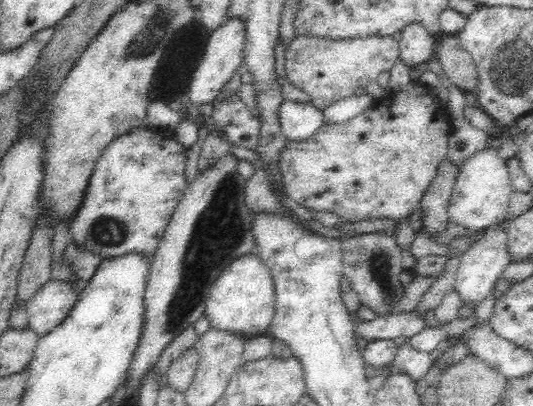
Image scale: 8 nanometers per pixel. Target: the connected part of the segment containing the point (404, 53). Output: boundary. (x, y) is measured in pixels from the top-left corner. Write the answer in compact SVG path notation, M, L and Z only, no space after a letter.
M418 23L406 25L400 31L399 59L409 67L434 58L436 41L428 30Z

